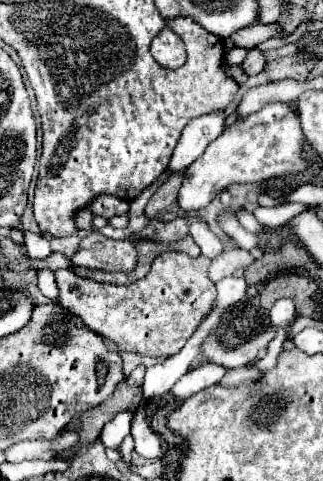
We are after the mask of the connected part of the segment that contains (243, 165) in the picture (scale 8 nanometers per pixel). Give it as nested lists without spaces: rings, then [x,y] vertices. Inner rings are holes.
[[[269,103],[265,105],[261,111],[235,121],[233,127],[225,129],[221,137],[217,137],[211,147],[205,149],[205,153],[185,171],[181,187],[179,187],[179,195],[177,195],[177,203],[183,211],[187,213],[195,213],[199,209],[203,209],[205,205],[209,205],[209,201],[219,195],[227,185],[231,183],[255,183],[255,181],[263,181],[263,179],[273,179],[273,177],[285,177],[289,173],[301,173],[307,169],[307,161],[301,159],[301,145],[305,141],[305,135],[301,131],[299,125],[299,113],[287,105],[287,103]]]

